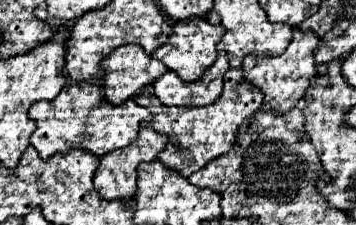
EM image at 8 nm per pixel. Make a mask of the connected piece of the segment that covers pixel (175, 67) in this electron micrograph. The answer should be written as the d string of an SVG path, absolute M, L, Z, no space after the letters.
M189 19L175 23L167 43L163 47L157 47L151 57L163 61L171 71L175 71L183 81L197 81L217 59L217 43L221 41L221 35L225 35L225 29L221 25L211 25L205 19Z

